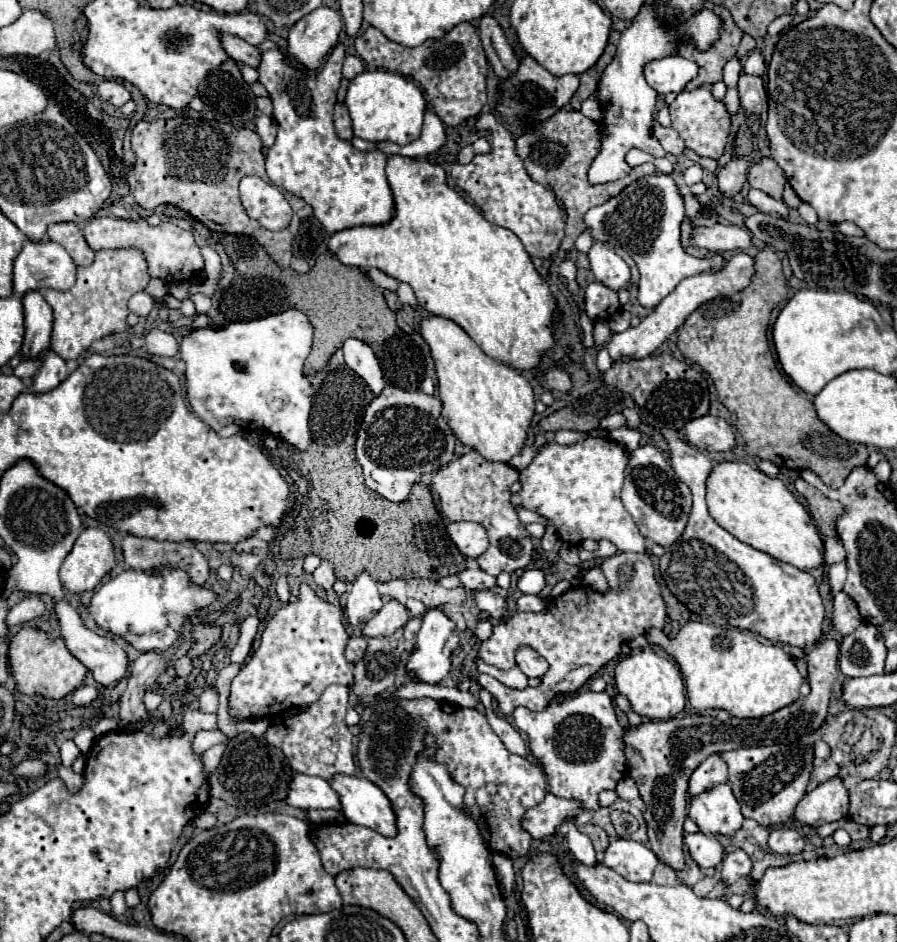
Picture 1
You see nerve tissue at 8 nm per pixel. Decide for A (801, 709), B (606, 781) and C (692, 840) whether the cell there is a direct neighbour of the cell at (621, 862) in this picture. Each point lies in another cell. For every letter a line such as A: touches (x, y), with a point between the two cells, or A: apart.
A: touches (654, 853)
B: apart
C: apart

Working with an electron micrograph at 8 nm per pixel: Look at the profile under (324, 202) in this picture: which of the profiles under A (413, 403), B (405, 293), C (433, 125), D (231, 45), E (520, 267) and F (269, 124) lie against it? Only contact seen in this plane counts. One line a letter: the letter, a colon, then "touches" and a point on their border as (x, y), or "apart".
A: apart
B: apart
C: touches (382, 151)
D: touches (261, 55)
E: touches (393, 204)
F: touches (276, 132)

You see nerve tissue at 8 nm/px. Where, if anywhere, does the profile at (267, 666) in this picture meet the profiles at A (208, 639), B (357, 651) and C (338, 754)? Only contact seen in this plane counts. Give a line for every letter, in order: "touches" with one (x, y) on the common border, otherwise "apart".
A: apart
B: touches (344, 650)
C: touches (324, 690)

